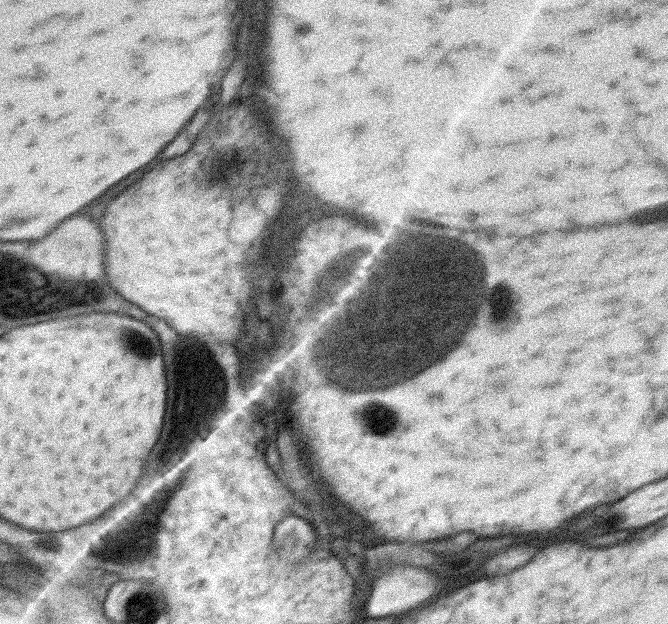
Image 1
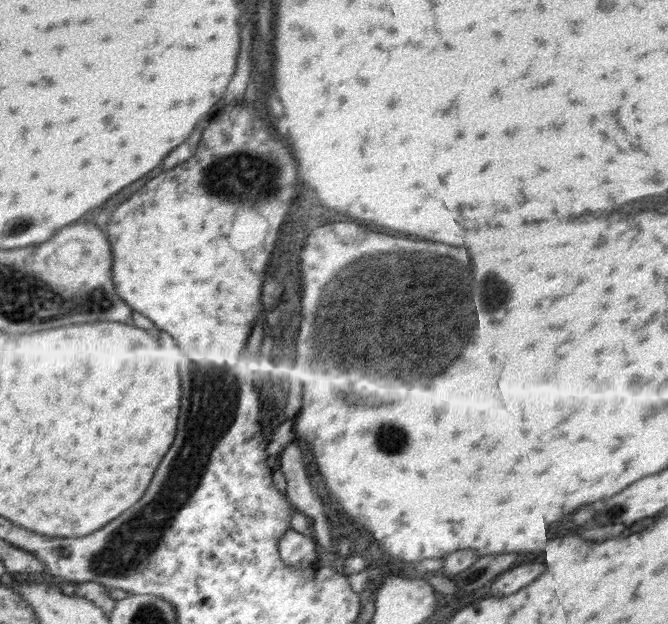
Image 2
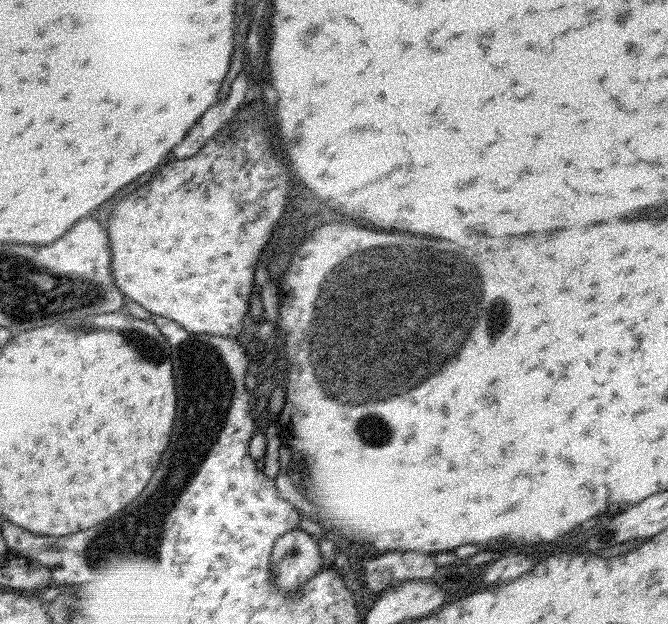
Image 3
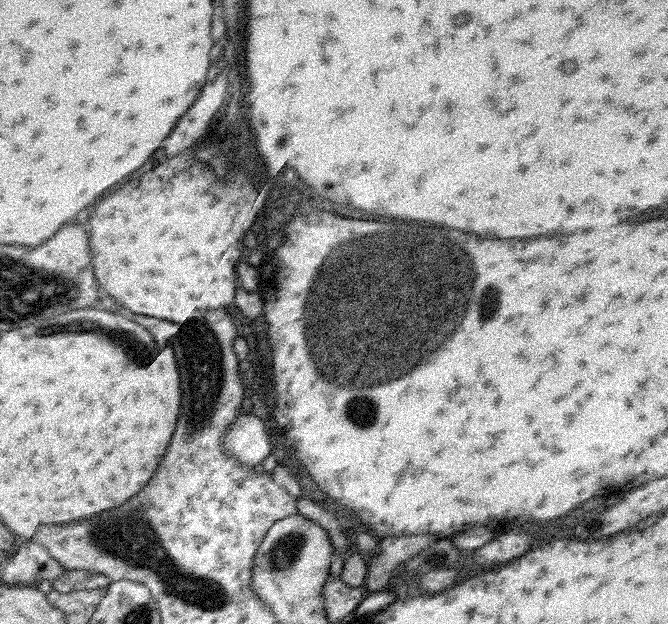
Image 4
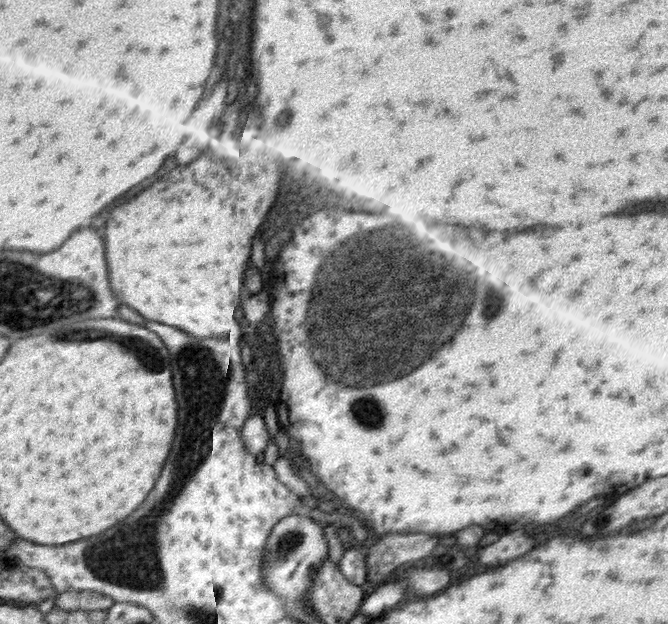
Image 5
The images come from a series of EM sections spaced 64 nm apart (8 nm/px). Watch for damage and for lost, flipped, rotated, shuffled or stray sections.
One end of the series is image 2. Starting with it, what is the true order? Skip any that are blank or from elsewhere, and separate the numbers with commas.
2, 1, 3, 5, 4

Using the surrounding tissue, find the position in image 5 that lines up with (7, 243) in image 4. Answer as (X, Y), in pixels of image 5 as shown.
(18, 250)

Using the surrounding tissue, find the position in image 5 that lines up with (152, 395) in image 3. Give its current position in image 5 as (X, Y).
(151, 403)

